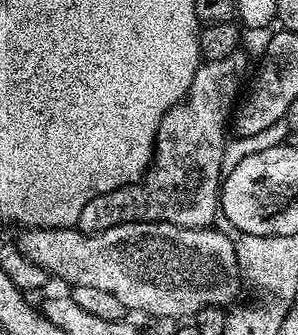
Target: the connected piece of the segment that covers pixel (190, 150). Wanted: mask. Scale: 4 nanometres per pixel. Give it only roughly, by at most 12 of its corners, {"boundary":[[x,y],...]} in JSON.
{"boundary":[[246,51],[200,63],[141,180],[93,198],[81,232],[131,220],[210,228],[223,123]]}

